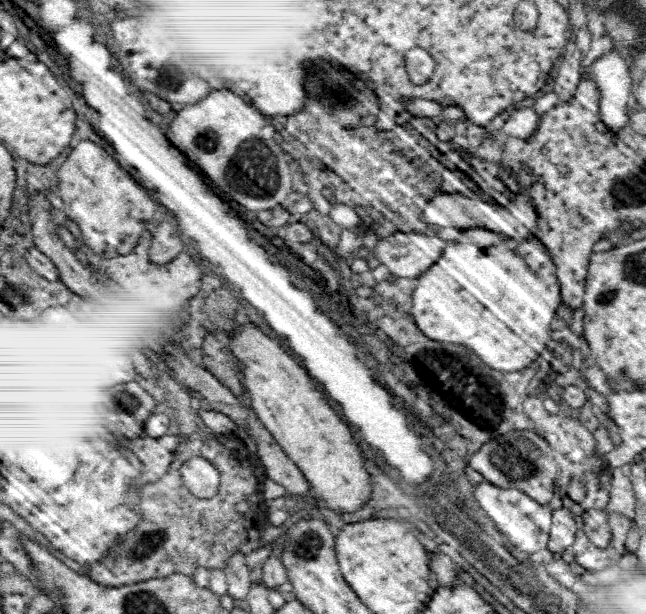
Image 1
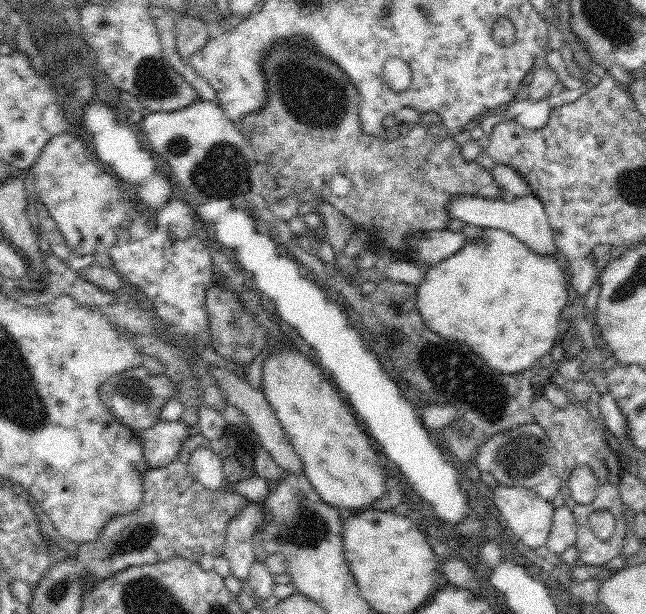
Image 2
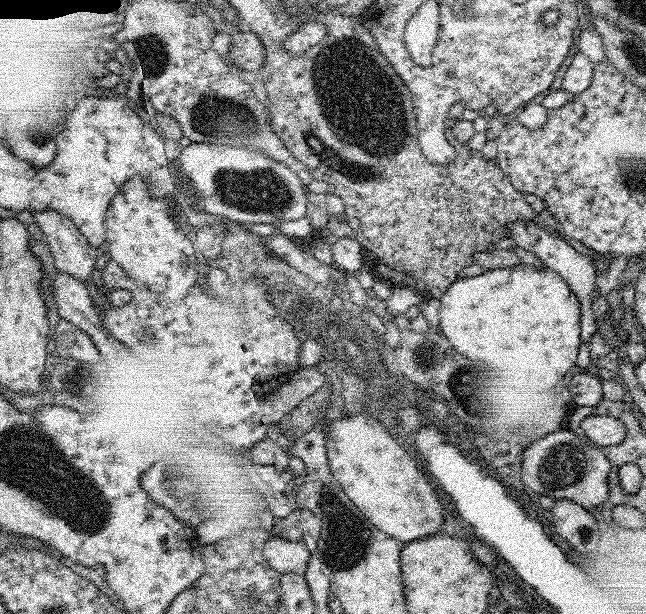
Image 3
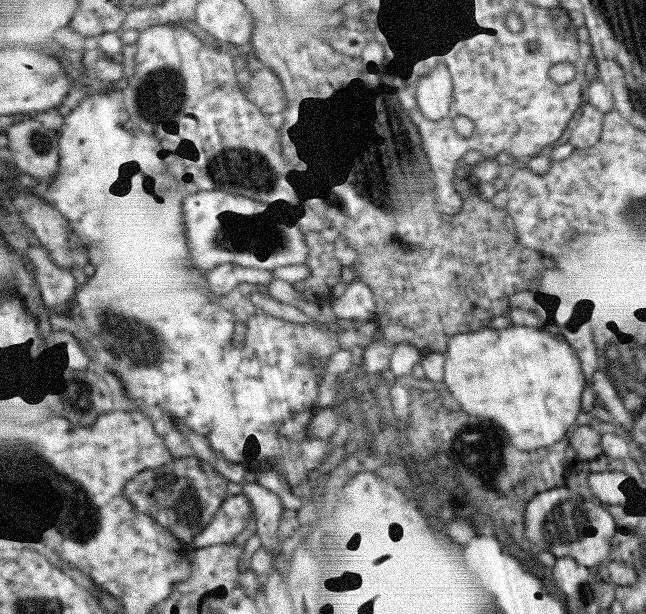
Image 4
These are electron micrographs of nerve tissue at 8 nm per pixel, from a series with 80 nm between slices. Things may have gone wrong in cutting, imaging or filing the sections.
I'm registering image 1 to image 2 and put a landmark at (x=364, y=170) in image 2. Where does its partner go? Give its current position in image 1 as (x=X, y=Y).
(x=351, y=179)

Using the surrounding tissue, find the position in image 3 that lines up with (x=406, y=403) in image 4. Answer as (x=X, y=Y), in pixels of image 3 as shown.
(x=402, y=353)

